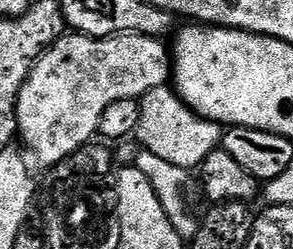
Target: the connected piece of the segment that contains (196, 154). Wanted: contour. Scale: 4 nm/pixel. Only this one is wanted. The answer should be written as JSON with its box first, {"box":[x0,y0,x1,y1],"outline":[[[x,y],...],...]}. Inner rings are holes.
{"box":[136,85,224,169],"outline":[[[163,85],[152,89],[140,100],[140,125],[136,139],[148,153],[154,153],[169,164],[187,169],[201,168],[208,153],[219,150],[224,131],[210,119],[201,119],[185,103],[173,86]]]}

